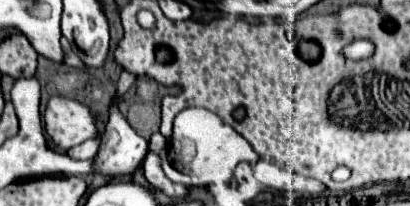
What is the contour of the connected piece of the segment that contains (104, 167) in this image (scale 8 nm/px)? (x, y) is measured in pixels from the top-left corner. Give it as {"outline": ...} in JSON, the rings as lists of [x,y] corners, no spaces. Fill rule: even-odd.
{"outline":[[[111,106],[109,122],[99,136],[99,150],[91,160],[95,174],[129,176],[139,170],[147,154],[147,142],[129,126],[117,106]]]}

